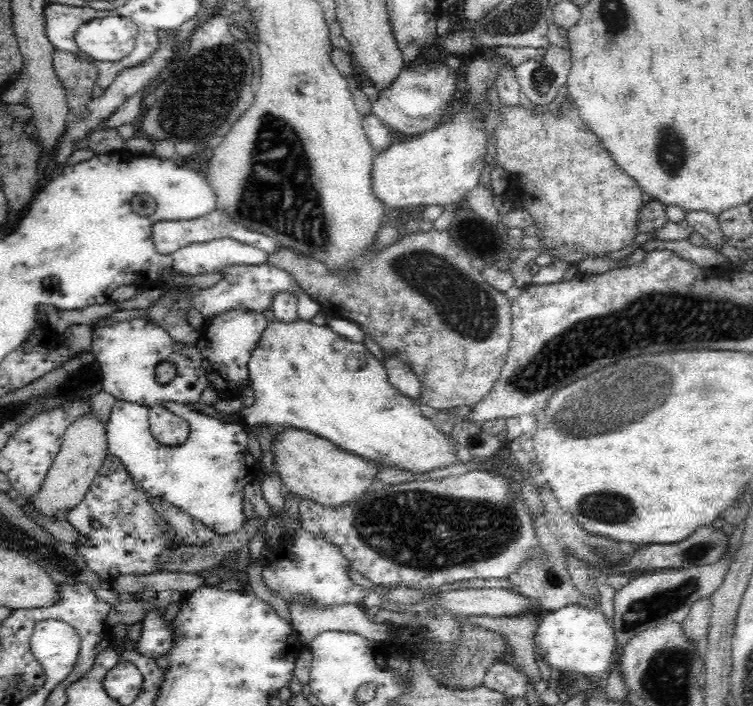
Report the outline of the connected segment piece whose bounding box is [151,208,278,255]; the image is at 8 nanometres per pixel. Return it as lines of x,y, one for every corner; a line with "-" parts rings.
217,208
209,213
210,214
202,216
202,218
196,218
193,220
160,221
154,223
151,228
154,247
156,247
156,250
159,253
169,255
192,243
210,242
218,238
232,238
234,241
240,241
247,245
258,246
260,249
267,252
267,254
278,249
276,239
256,230
250,230
245,226
232,223
232,219
230,219
223,210
219,210

